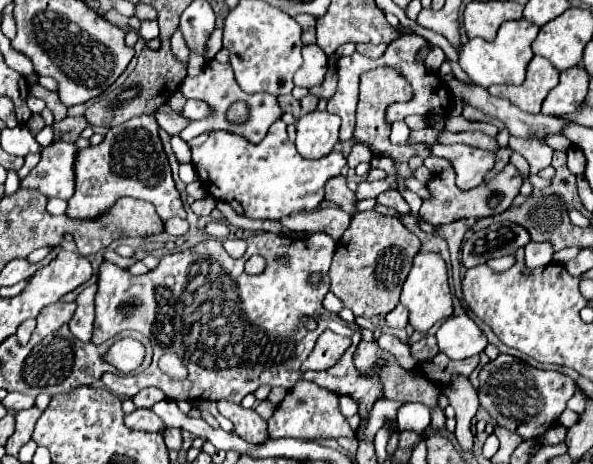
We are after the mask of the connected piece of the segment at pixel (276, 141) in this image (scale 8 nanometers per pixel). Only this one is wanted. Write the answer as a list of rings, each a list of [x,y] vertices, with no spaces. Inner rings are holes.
[[[276,120],[260,144],[250,144],[244,136],[226,130],[210,132],[208,142],[192,148],[192,164],[212,198],[228,202],[238,214],[254,220],[280,220],[296,212],[316,210],[324,200],[326,182],[340,176],[346,158],[336,150],[322,160],[302,158],[286,134],[286,124]]]

